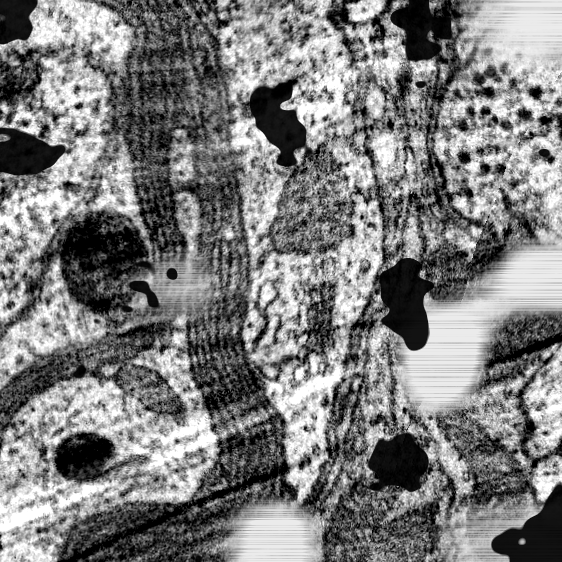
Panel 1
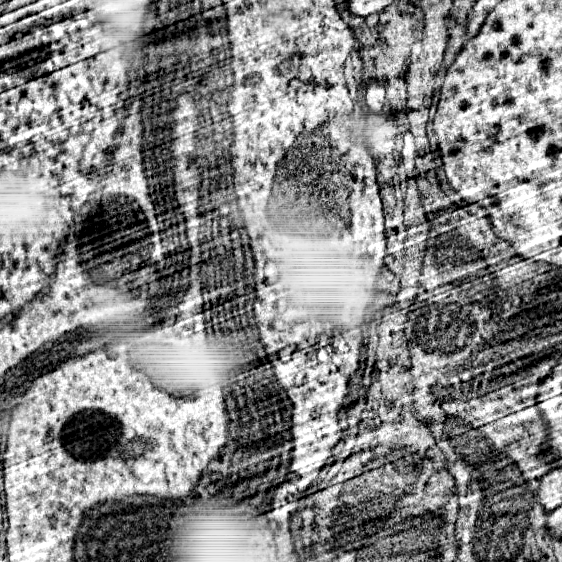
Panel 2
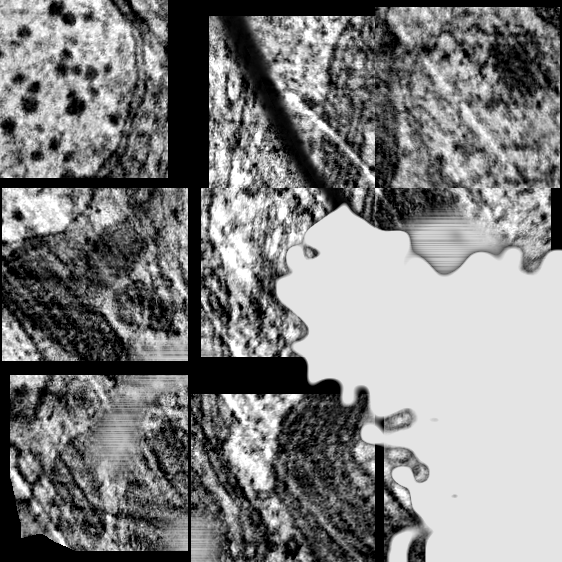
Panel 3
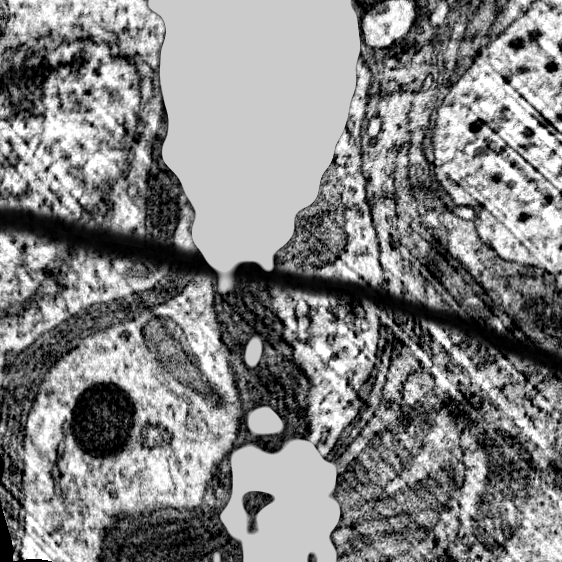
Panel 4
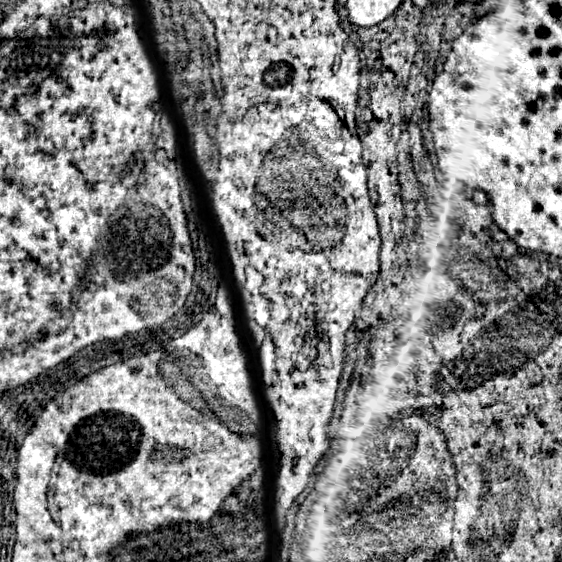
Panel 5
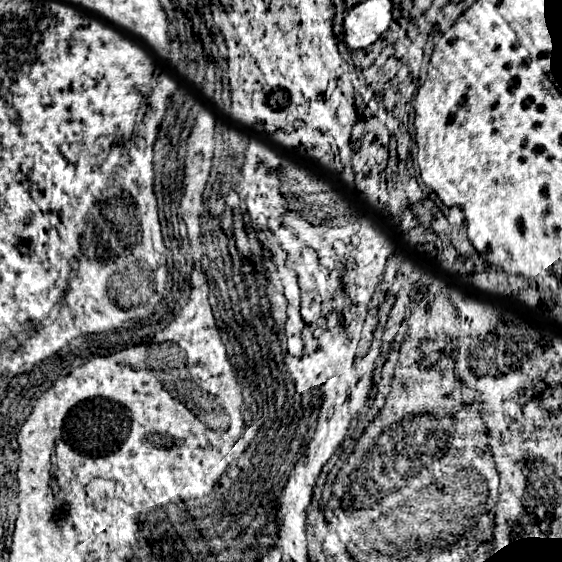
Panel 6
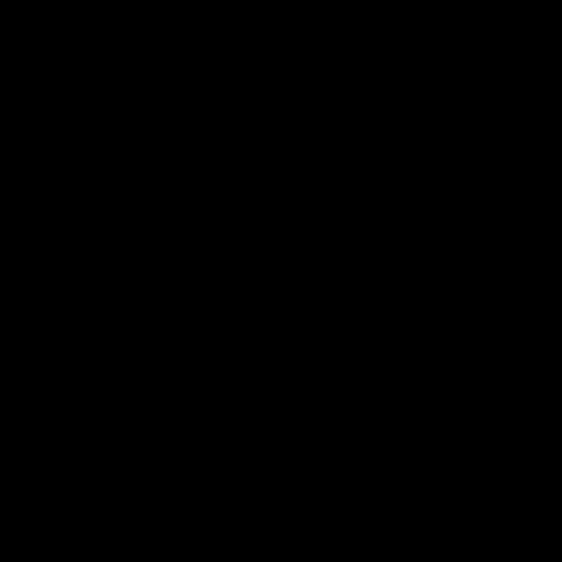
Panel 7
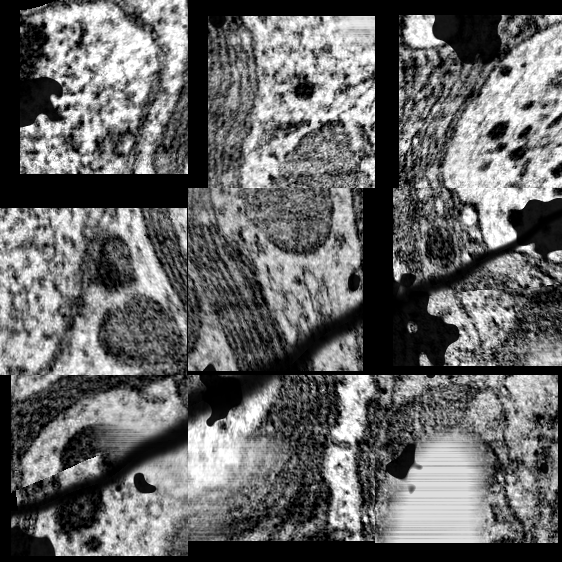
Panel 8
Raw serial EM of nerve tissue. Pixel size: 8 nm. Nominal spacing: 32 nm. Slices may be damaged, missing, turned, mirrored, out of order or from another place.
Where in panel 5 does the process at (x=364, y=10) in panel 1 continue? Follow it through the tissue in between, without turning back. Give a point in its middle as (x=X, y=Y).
(x=374, y=1)

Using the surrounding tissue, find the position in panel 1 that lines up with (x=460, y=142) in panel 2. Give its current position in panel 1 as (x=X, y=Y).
(x=462, y=159)

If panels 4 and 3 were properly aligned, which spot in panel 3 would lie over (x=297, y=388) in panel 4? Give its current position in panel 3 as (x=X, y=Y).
(x=289, y=423)

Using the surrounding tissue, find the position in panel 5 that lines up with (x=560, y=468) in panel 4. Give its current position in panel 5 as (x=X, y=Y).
(x=555, y=487)

